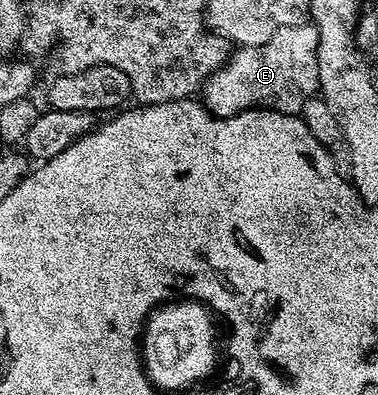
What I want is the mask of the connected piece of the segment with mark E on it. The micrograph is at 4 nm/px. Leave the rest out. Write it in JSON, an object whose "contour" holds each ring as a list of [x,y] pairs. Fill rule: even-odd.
{"contour":[[[285,26],[264,45],[237,48],[225,66],[205,80],[200,95],[203,106],[215,118],[230,118],[255,109],[299,114],[307,100],[317,94],[318,83],[318,48],[302,51],[302,67],[298,67],[298,31],[293,31],[292,26]],[[290,35],[294,35],[294,75],[290,75]]]}

